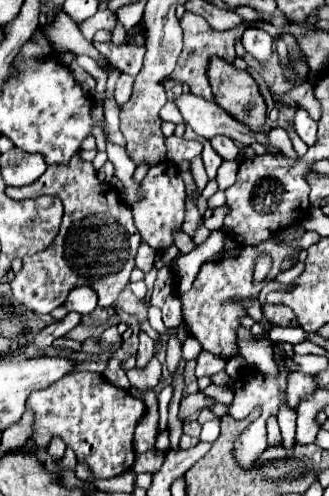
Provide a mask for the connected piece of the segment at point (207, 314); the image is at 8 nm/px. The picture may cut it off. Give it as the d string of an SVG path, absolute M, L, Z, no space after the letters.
M304 228L300 230L286 230L282 236L272 236L270 240L264 240L258 246L238 246L238 252L232 254L230 250L222 250L222 258L208 260L202 264L192 288L188 292L178 294L182 300L182 316L186 330L192 338L196 338L202 344L202 350L212 352L218 358L232 358L238 356L238 336L236 332L242 328L242 318L248 316L244 308L244 300L256 298L262 290L262 286L274 278L266 278L260 284L252 284L252 272L254 272L254 258L258 252L268 252L274 258L272 268L280 268L282 272L282 262L284 260L294 260L300 250L292 246L294 240L298 240L304 234Z

